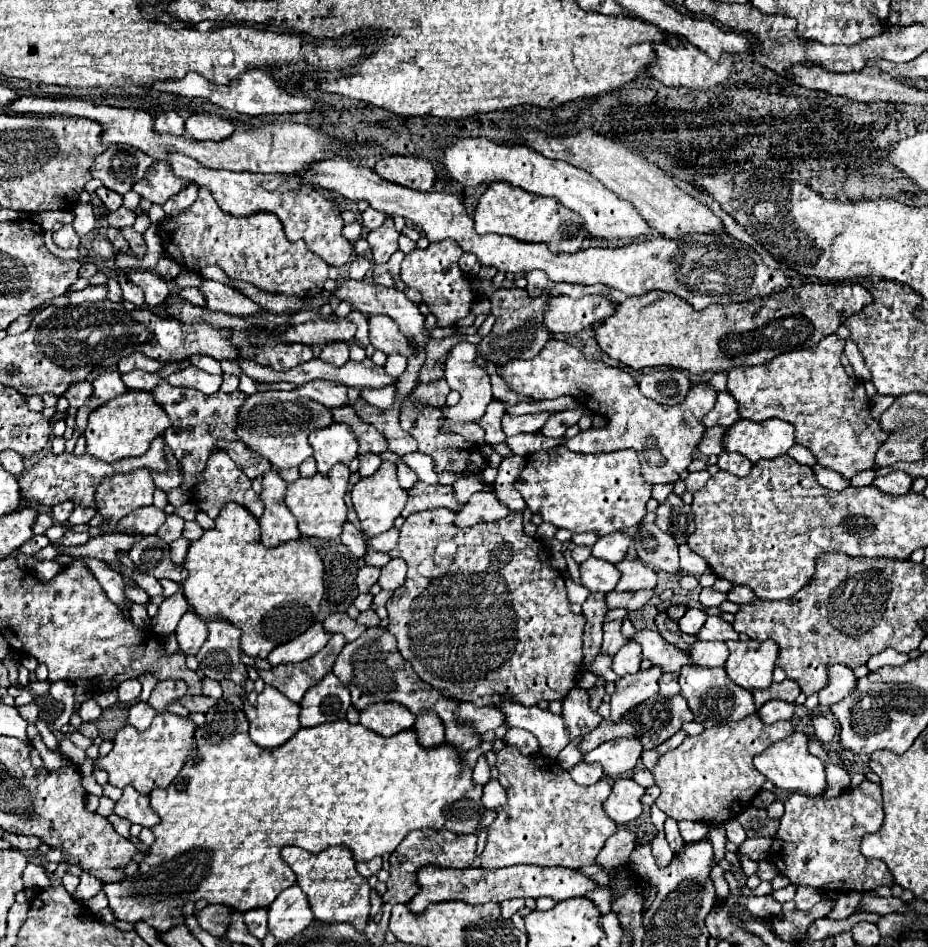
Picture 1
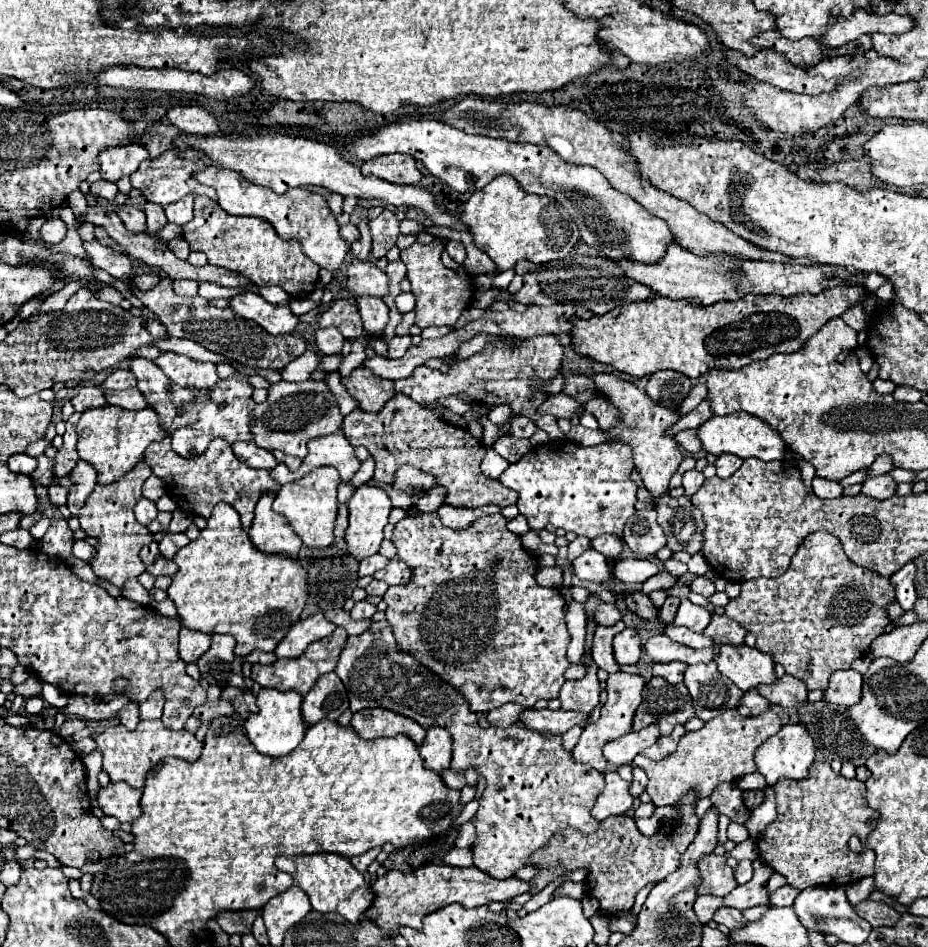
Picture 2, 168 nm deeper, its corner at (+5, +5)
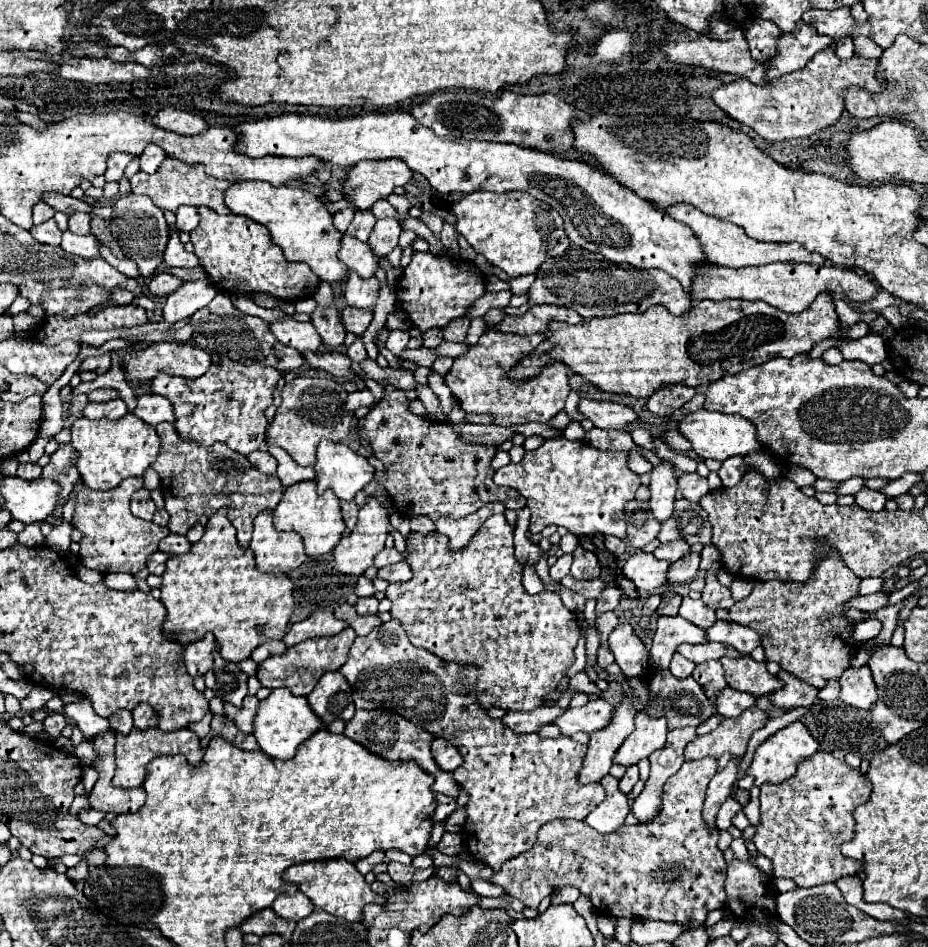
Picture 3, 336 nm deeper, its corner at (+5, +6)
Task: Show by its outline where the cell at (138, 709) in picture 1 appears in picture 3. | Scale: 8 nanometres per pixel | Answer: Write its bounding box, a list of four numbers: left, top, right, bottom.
[109,709,133,735]

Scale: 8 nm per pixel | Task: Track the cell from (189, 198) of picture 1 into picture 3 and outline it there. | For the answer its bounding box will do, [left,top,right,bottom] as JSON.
[175,205,199,233]

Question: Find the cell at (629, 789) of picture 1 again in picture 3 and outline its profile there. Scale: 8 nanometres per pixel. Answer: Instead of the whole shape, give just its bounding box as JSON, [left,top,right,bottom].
[585,775,631,833]

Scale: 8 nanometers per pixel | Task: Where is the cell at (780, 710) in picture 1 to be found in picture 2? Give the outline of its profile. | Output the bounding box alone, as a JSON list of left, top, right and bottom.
[737,690,771,716]

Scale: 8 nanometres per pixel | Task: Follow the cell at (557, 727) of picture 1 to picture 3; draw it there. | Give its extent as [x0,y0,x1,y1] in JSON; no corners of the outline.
[555,699,615,735]

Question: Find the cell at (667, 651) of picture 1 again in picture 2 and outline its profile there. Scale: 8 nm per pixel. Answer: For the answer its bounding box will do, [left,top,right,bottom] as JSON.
[645,634,715,664]

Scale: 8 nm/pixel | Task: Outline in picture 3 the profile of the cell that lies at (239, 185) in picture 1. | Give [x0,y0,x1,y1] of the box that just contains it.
[225,181,349,283]

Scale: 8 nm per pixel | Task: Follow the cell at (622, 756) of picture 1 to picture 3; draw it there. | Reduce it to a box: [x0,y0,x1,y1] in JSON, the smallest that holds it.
[613,711,667,767]

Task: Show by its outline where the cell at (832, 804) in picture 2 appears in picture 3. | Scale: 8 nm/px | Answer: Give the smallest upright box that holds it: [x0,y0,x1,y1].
[753,751,871,887]

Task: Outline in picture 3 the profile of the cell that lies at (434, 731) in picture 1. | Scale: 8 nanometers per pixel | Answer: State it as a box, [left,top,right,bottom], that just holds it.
[433,737,463,771]

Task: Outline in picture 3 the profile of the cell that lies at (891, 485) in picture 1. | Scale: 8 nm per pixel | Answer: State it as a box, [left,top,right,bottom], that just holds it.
[855,489,887,511]

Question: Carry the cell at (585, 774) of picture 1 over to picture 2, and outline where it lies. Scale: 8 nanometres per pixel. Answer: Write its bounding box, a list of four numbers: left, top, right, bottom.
[573,672,645,772]

